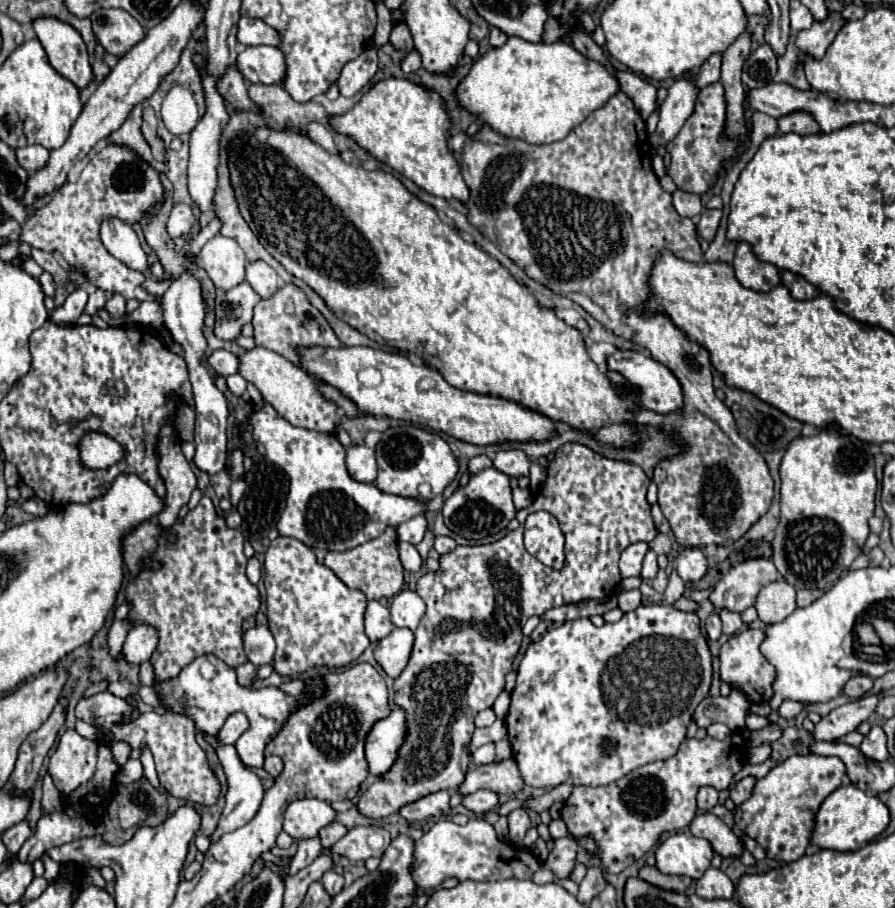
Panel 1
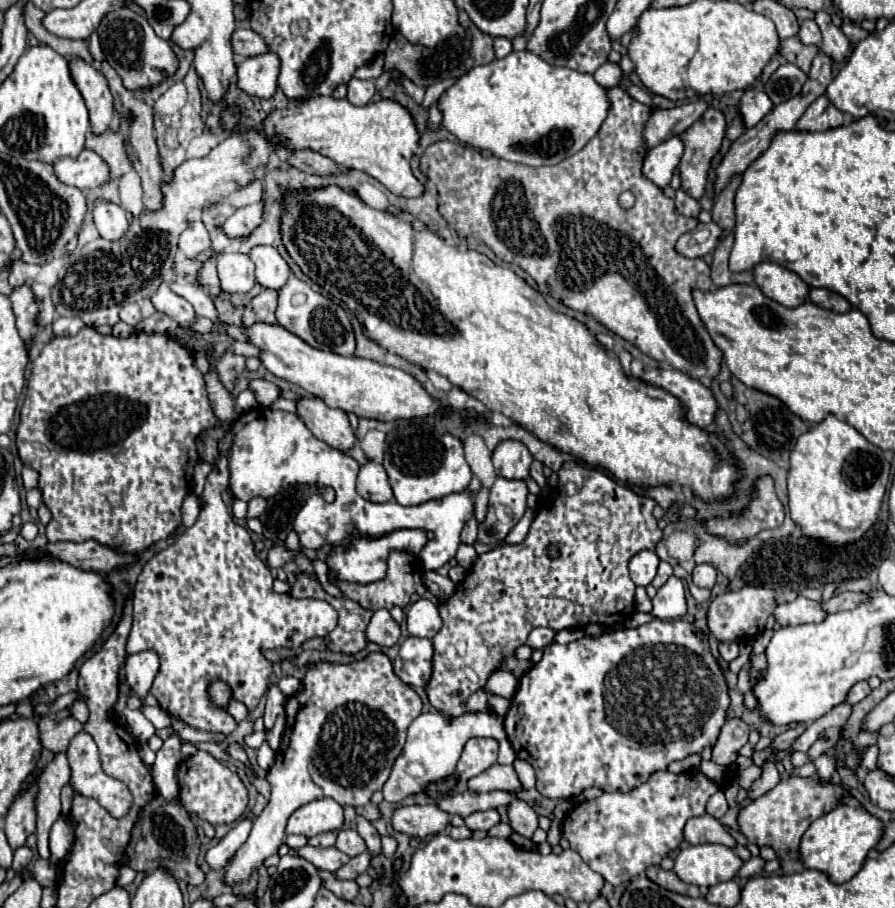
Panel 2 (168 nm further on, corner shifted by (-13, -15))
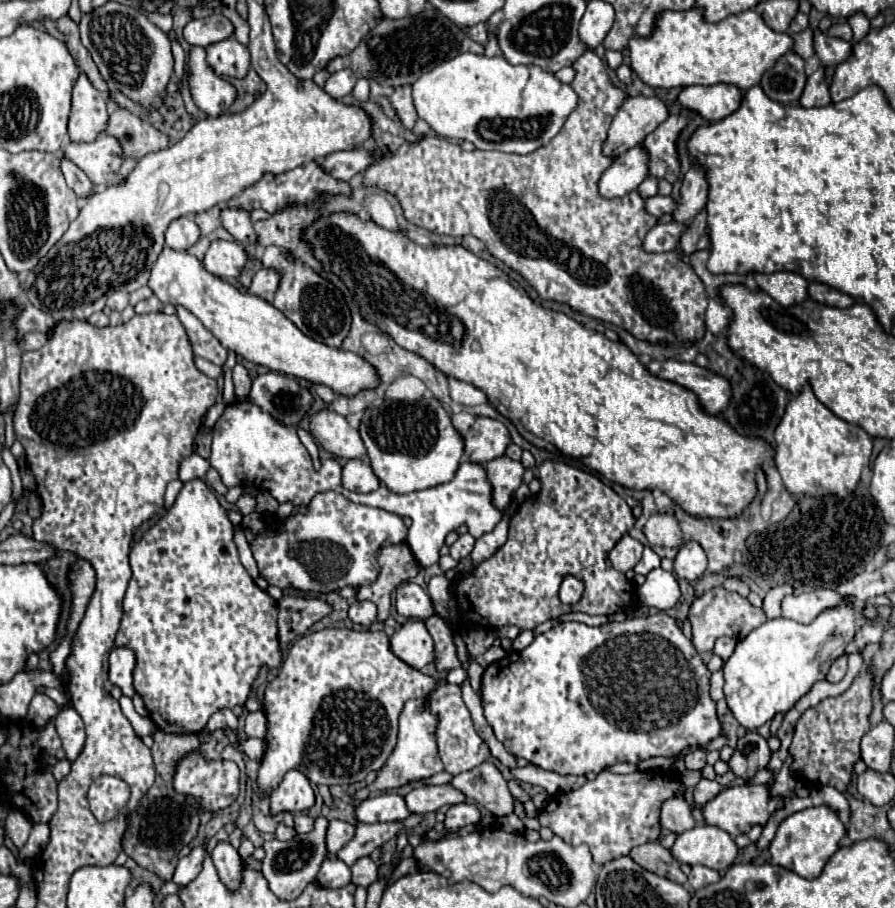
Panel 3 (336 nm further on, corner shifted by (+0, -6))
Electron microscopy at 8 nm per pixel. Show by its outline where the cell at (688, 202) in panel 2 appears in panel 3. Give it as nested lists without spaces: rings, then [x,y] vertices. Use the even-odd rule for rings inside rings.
[[[652,196],[646,200],[646,210],[654,216],[664,216],[664,214],[672,214],[676,210],[676,202],[672,196]]]

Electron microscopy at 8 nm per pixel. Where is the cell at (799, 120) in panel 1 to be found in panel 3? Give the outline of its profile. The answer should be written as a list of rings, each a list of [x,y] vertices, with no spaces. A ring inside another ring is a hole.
[[[822,66],[806,80],[806,88],[804,88],[798,104],[804,108],[820,108],[820,106],[830,104],[828,84],[824,82],[824,68]]]

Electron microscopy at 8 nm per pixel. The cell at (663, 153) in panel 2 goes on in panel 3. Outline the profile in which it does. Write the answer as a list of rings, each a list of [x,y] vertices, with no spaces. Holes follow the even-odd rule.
[[[644,144],[620,154],[614,160],[614,166],[602,174],[598,184],[600,194],[604,198],[616,198],[636,190],[648,178],[648,158]]]

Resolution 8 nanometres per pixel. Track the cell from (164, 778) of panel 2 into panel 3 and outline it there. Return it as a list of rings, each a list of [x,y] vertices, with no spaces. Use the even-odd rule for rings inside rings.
[[[120,646],[110,652],[110,682],[116,684],[124,696],[134,696],[132,674],[136,666],[136,652],[132,648]]]

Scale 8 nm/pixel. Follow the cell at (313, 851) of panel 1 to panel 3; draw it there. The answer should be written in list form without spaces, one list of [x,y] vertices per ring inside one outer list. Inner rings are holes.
[[[294,814],[294,828],[298,830],[298,834],[306,834],[314,830],[314,818],[306,816],[306,814]]]

